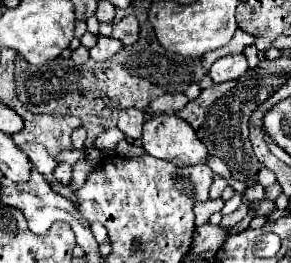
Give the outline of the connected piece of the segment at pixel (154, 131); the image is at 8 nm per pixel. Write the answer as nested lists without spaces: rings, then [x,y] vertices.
[[[153,115],[149,121],[143,123],[143,149],[159,159],[171,161],[175,165],[197,165],[205,163],[207,147],[195,135],[195,129],[177,115]]]

